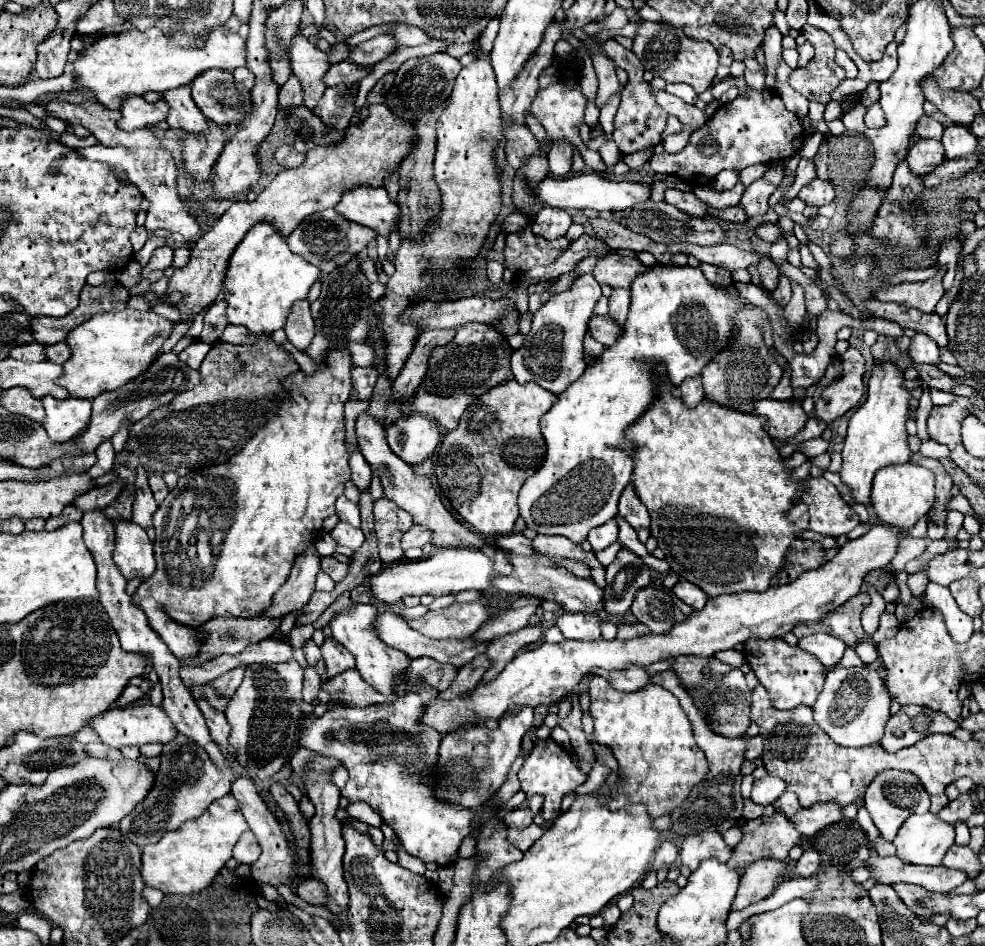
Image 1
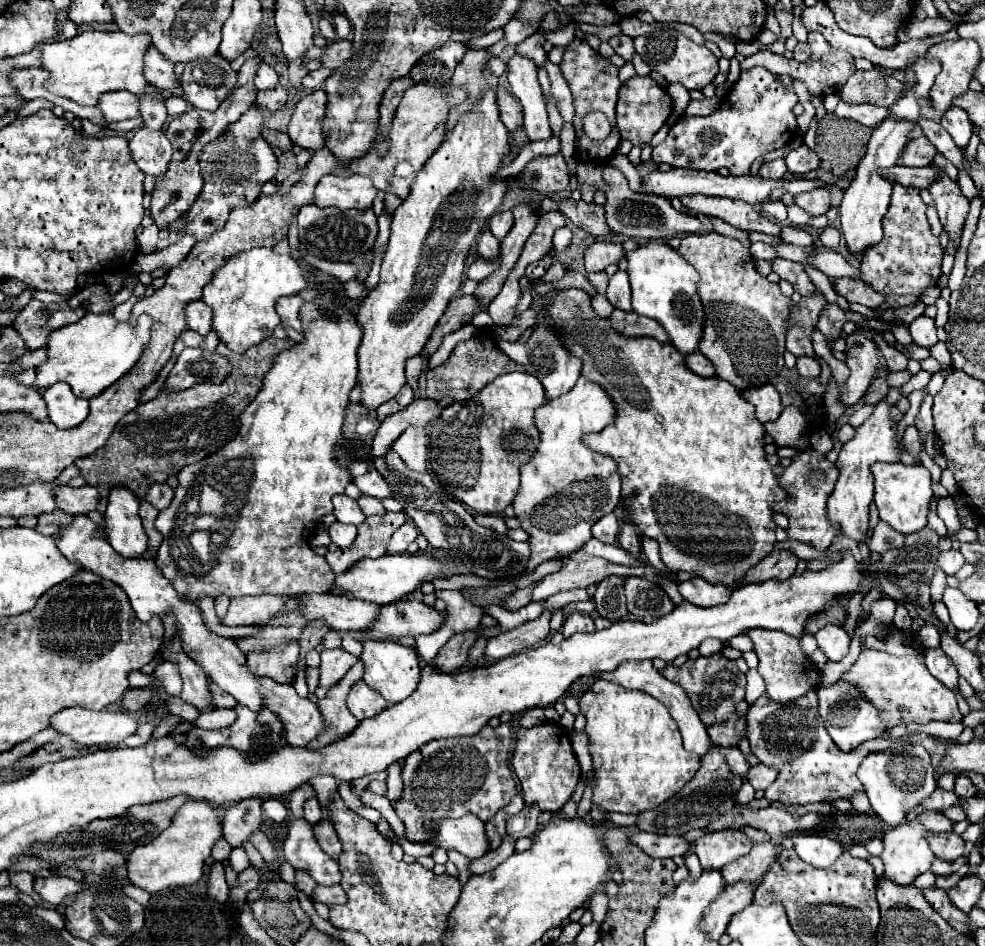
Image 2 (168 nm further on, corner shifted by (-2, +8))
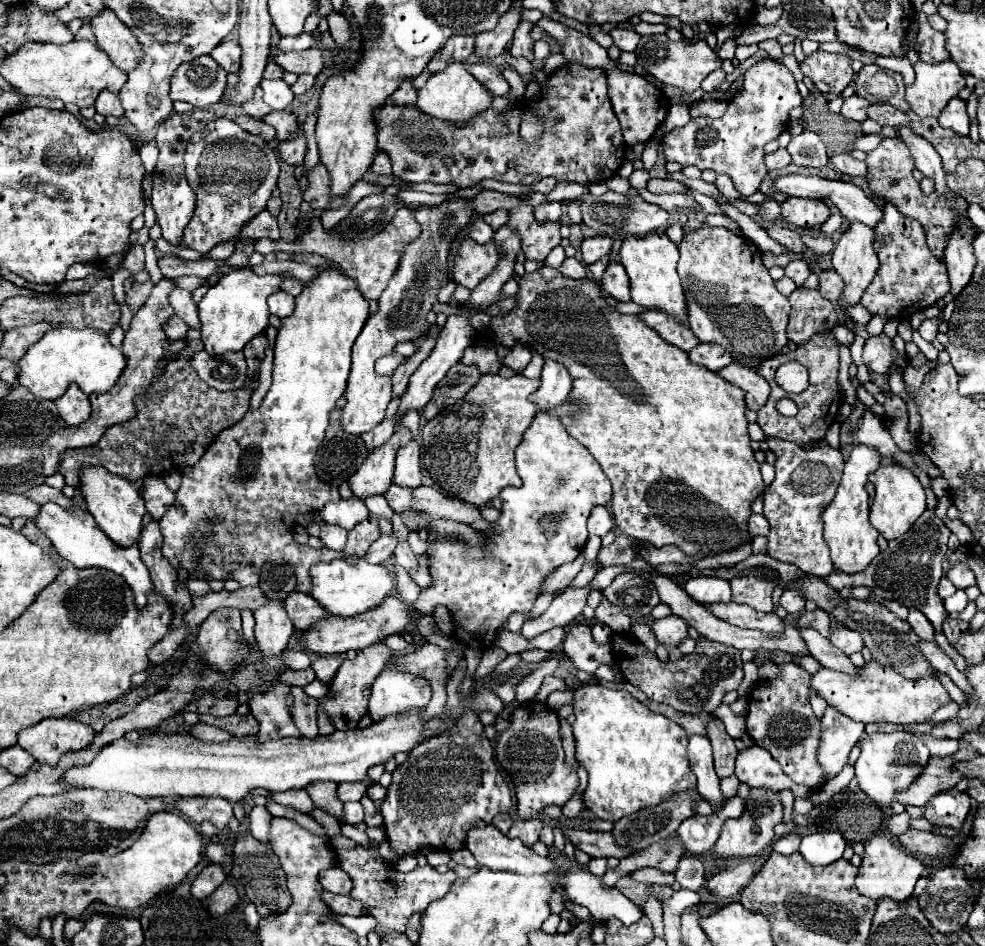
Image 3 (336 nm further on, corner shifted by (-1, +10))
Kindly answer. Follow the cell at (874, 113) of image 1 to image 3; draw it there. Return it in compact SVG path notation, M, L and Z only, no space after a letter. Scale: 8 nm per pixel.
M851 96L851 98L845 98L843 100L843 108L841 108L841 114L847 118L847 120L855 120L855 122L863 122L867 118L867 108L869 108L871 102L867 102L865 98L861 96Z

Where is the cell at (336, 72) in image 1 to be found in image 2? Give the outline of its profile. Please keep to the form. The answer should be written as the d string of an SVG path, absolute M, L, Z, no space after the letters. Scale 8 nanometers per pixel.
M318 68L318 70L314 70L314 72L310 72L304 80L302 80L302 86L306 88L306 90L314 90L314 88L320 88L330 76L334 74L334 70L332 68Z

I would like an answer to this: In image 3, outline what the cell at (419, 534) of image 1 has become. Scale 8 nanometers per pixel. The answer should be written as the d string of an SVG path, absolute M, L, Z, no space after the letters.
M381 534L377 542L371 544L371 548L367 550L367 554L363 556L365 560L369 560L369 564L385 564L389 560L389 556L393 554L397 546L397 536L395 534Z

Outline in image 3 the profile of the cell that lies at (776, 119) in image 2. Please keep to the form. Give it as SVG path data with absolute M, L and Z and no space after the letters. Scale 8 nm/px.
M761 60L757 64L753 64L745 74L743 74L743 88L731 98L729 102L729 108L725 112L723 118L691 118L689 124L685 124L683 128L675 128L673 132L669 132L665 138L663 138L663 154L665 154L665 160L667 162L679 162L681 166L697 166L701 170L709 168L709 170L715 170L717 174L727 174L733 182L735 182L735 188L741 192L741 196L751 196L757 192L761 180L765 178L765 164L763 164L763 146L769 142L769 140L775 140L781 132L785 132L787 128L787 122L789 122L789 110L791 108L797 108L803 104L803 98L797 90L797 84L795 84L795 78L793 74L779 62L775 60Z

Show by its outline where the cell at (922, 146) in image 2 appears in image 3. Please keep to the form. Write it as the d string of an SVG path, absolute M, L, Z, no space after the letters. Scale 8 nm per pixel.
M883 138L883 142L867 154L865 164L869 168L865 178L869 182L871 192L879 200L893 204L903 216L921 222L927 236L927 248L933 252L937 260L943 260L945 244L949 242L949 232L953 232L953 220L957 220L957 212L961 212L961 216L967 218L969 202L956 193L951 193L948 200L943 200L936 191L930 195L923 194L920 182L913 178L913 156L905 142L901 142L899 138Z

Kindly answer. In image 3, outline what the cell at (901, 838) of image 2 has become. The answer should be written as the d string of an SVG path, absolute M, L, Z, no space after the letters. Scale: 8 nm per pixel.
M879 834L865 844L865 854L859 866L855 886L859 892L863 892L863 896L875 902L887 900L887 898L901 902L913 892L921 872L923 872L923 864L913 854L909 854L891 834Z

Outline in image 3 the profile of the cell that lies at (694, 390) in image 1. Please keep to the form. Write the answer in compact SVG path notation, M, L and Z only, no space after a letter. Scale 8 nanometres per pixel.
M699 344L695 350L689 352L689 358L695 364L701 364L701 366L705 366L711 372L717 372L723 366L733 362L729 352L725 352L725 348L721 348L719 344Z

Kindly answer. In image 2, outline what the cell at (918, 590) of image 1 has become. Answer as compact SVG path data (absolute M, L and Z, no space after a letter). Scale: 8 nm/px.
M936 570L934 578L930 580L930 598L932 598L932 602L938 602L942 598L944 588L946 588L946 574L942 570Z

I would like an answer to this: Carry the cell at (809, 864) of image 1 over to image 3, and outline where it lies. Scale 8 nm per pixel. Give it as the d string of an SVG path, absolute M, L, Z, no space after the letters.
M815 832L801 840L801 856L813 866L827 866L843 856L847 842L839 832Z

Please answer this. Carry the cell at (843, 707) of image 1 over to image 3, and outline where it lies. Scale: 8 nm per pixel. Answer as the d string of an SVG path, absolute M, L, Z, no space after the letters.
M827 708L821 718L821 742L817 748L817 762L825 772L825 780L837 776L849 760L851 748L861 740L865 724L855 722L835 708Z

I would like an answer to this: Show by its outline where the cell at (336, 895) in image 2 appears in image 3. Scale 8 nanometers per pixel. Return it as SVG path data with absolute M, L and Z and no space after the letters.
M323 892L323 900L335 914L349 914L349 916L363 916L365 914L365 912L361 912L361 904L357 904L357 900L353 900L351 896Z

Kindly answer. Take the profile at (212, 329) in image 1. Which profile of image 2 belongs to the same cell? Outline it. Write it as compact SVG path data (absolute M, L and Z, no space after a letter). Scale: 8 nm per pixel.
M202 300L190 302L186 306L186 322L194 332L206 336L212 330L212 306L206 306Z

